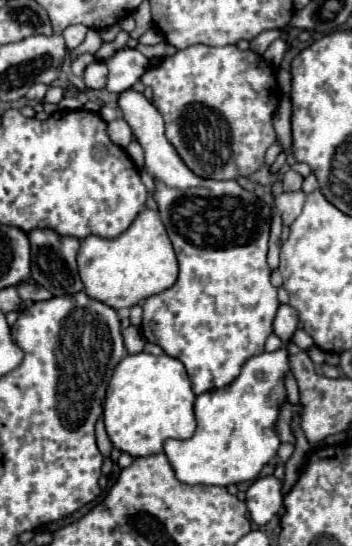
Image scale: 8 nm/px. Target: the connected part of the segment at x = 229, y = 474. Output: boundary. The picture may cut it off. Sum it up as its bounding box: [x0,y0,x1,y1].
[164,347,288,487]

